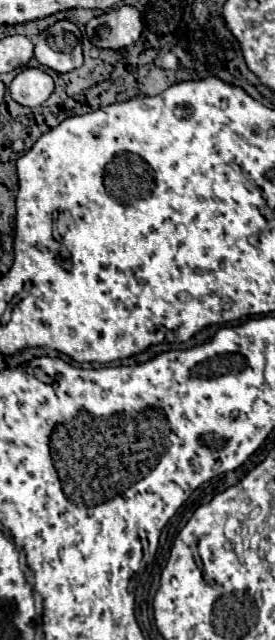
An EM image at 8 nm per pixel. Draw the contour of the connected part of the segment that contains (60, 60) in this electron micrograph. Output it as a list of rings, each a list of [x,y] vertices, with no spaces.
[[[69,20],[49,26],[35,38],[35,58],[55,72],[71,72],[79,68],[83,64],[79,28]]]

